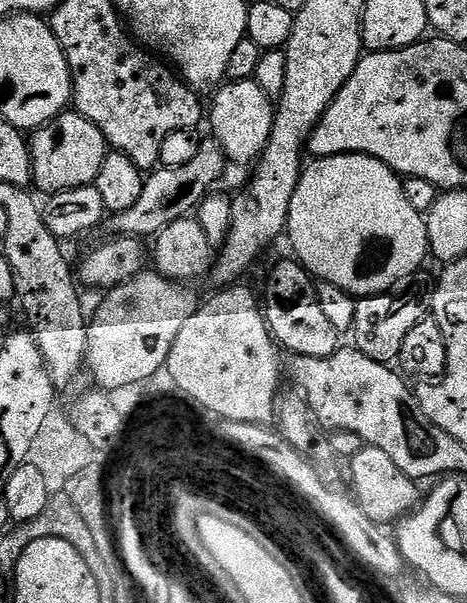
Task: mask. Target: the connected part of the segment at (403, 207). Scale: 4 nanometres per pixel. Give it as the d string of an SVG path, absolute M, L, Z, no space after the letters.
M348 152L342 156L322 156L306 163L295 186L295 194L289 207L287 240L293 247L292 255L302 264L310 276L318 281L339 286L354 298L377 296L387 292L412 272L422 271L421 264L430 255L425 216L407 202L403 194L402 177L383 162L360 152Z

